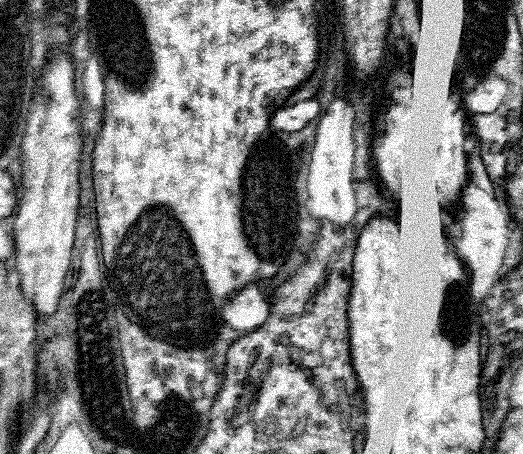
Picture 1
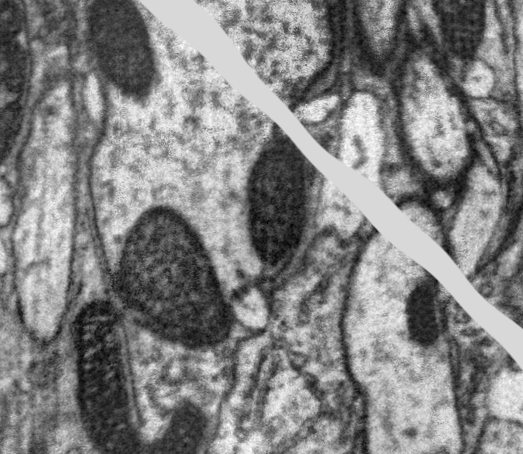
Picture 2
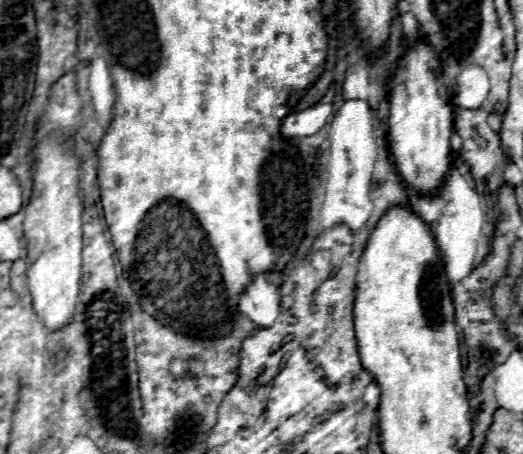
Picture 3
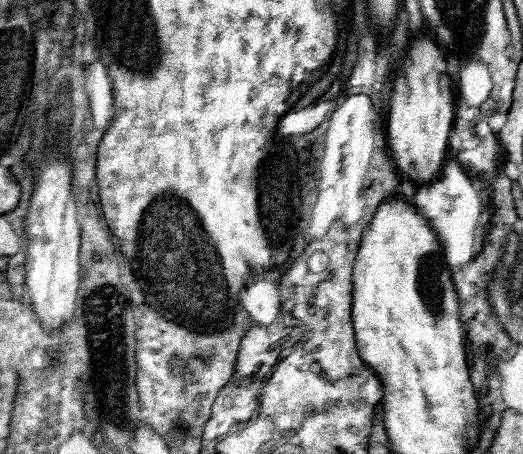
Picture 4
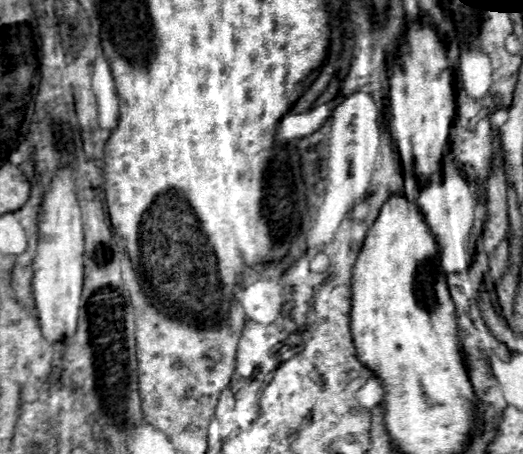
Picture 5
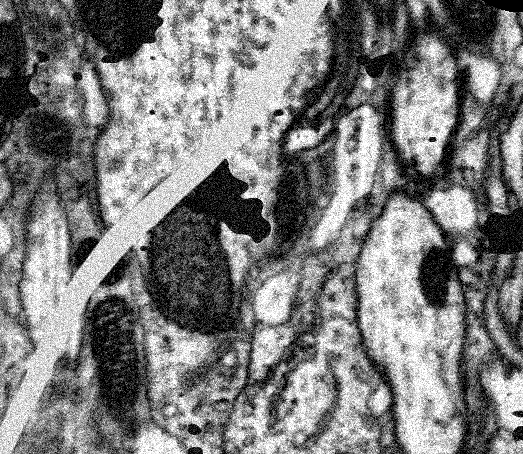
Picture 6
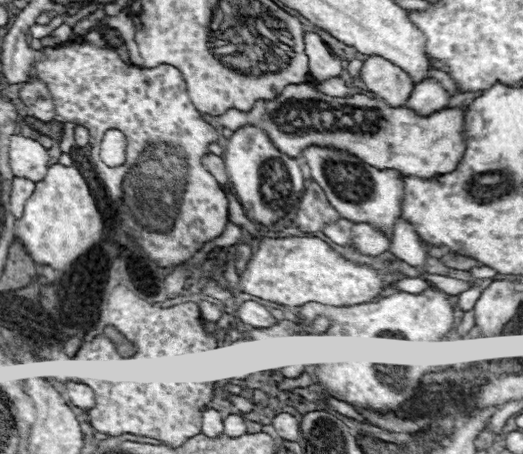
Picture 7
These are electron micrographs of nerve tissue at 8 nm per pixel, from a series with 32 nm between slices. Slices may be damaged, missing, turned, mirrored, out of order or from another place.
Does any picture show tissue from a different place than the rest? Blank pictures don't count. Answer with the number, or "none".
7

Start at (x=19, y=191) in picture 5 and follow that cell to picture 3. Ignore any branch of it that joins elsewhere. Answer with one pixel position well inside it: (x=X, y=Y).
(x=0, y=197)

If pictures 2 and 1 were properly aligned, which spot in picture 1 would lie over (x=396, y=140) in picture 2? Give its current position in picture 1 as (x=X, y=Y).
(x=364, y=153)

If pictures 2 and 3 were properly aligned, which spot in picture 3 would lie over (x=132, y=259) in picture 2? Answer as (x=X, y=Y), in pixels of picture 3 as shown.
(x=141, y=254)

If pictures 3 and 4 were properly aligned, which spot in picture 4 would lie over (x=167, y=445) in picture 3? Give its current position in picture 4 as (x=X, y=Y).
(x=163, y=439)

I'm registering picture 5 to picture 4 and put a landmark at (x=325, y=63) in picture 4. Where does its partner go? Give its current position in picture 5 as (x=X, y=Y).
(x=319, y=63)

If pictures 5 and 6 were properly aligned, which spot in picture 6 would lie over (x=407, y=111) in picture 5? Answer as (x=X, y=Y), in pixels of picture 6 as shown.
(x=410, y=122)

